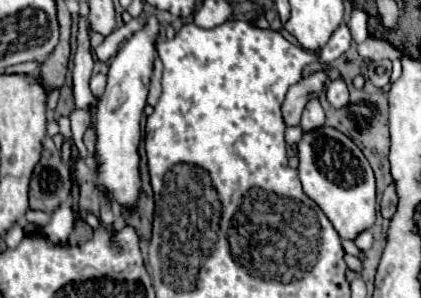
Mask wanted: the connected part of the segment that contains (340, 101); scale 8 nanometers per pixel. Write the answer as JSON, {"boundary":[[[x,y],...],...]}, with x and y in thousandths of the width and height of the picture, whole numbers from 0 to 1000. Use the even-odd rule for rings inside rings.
{"boundary":[[[796,265],[791,279],[781,279],[781,292],[772,299],[772,319],[791,366],[810,366],[829,346],[829,305],[824,305],[824,279],[815,265]]]}

